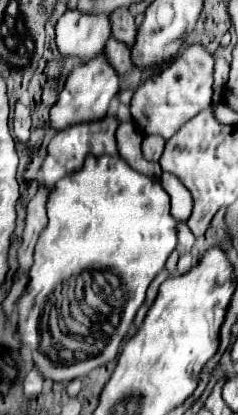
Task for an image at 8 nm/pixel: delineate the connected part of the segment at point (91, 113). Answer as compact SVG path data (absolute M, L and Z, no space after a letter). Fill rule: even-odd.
M101 53L99 57L93 57L91 61L87 61L81 67L75 67L69 73L65 89L59 93L59 99L51 109L51 125L57 131L61 131L73 123L101 119L107 115L109 103L117 93L119 93L119 77L117 77L115 69L109 65L107 57Z

